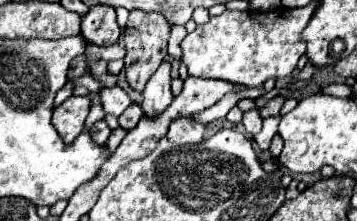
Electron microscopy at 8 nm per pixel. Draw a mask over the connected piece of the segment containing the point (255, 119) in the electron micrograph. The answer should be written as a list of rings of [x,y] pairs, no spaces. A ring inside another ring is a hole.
[[[250,110],[250,112],[244,112],[242,124],[244,124],[246,132],[254,136],[254,134],[258,134],[260,128],[262,128],[262,118],[260,118],[260,114],[258,114],[256,110]]]

